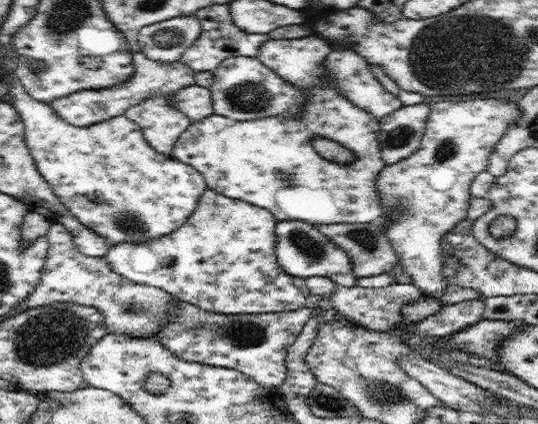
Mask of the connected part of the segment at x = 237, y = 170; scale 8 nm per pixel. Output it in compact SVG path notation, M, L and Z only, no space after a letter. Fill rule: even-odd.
M316 33L310 36L303 36L295 39L269 39L264 42L259 49L258 55L256 56L263 64L266 64L273 72L276 72L279 76L283 77L285 82L293 84L293 88L301 90L305 96L307 96L307 103L305 107L291 119L285 119L285 117L267 117L259 120L245 120L245 121L233 121L225 116L220 116L213 114L201 121L195 121L195 123L190 123L187 130L178 138L175 142L175 147L172 150L172 157L176 160L184 162L185 164L191 165L197 172L200 172L207 183L208 188L227 196L233 200L242 200L249 204L254 204L259 208L267 209L271 212L271 215L279 221L302 221L303 223L308 223L311 225L321 225L321 224L336 224L336 223L374 223L381 220L381 215L383 215L382 204L380 203L380 196L378 193L377 179L379 173L386 167L386 162L381 158L381 150L379 150L379 142L377 142L378 134L380 131L379 121L371 115L369 112L355 107L355 104L349 103L343 95L339 95L337 91L337 85L335 81L326 74L326 68L324 68L324 60L327 55L332 51L333 44L328 39L316 35ZM315 137L328 138L327 140L333 140L335 143L343 145L343 147L349 149L353 152L357 158L351 164L339 164L338 162L331 162L325 160L320 155L315 153L315 148L313 147L313 140Z

